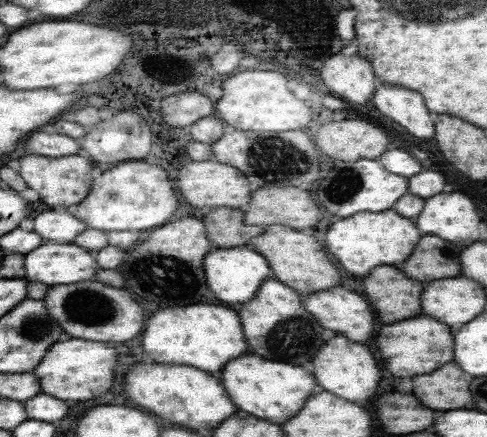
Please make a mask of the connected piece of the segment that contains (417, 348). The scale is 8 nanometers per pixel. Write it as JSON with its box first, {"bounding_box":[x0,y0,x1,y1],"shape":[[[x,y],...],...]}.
{"bounding_box":[379,317,453,377],"shape":[[[415,317],[407,321],[399,321],[393,325],[385,325],[379,331],[379,357],[383,359],[383,367],[395,377],[415,377],[433,373],[441,365],[453,361],[453,335],[449,325],[433,317]]]}

